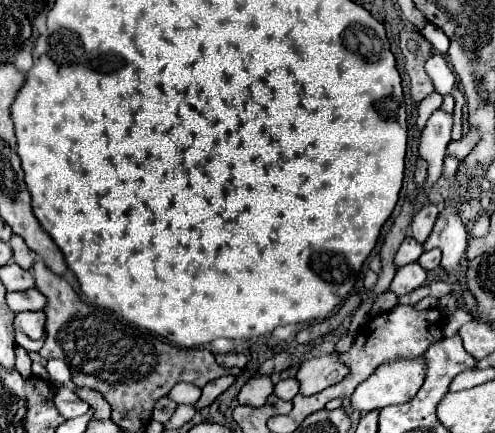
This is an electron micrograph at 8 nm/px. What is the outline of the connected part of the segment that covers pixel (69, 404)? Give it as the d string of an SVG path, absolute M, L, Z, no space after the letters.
M55 383L55 387L57 387L57 393L55 393L53 403L63 417L79 417L79 415L87 413L89 405L85 401L81 401L71 389L67 389L61 383Z

